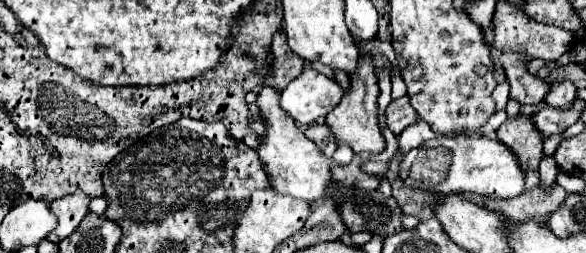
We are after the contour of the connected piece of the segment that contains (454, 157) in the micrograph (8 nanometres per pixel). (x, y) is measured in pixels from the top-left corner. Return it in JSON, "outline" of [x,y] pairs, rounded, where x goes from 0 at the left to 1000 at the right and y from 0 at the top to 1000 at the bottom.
{"outline":[[[744,538],[710,585],[700,625],[693,617],[686,632],[683,696],[693,727],[713,735],[724,759],[788,759],[836,783],[877,783],[894,759],[898,727],[898,680],[891,672],[881,609],[874,609],[874,593],[867,593],[867,577],[860,577],[846,538]]]}

